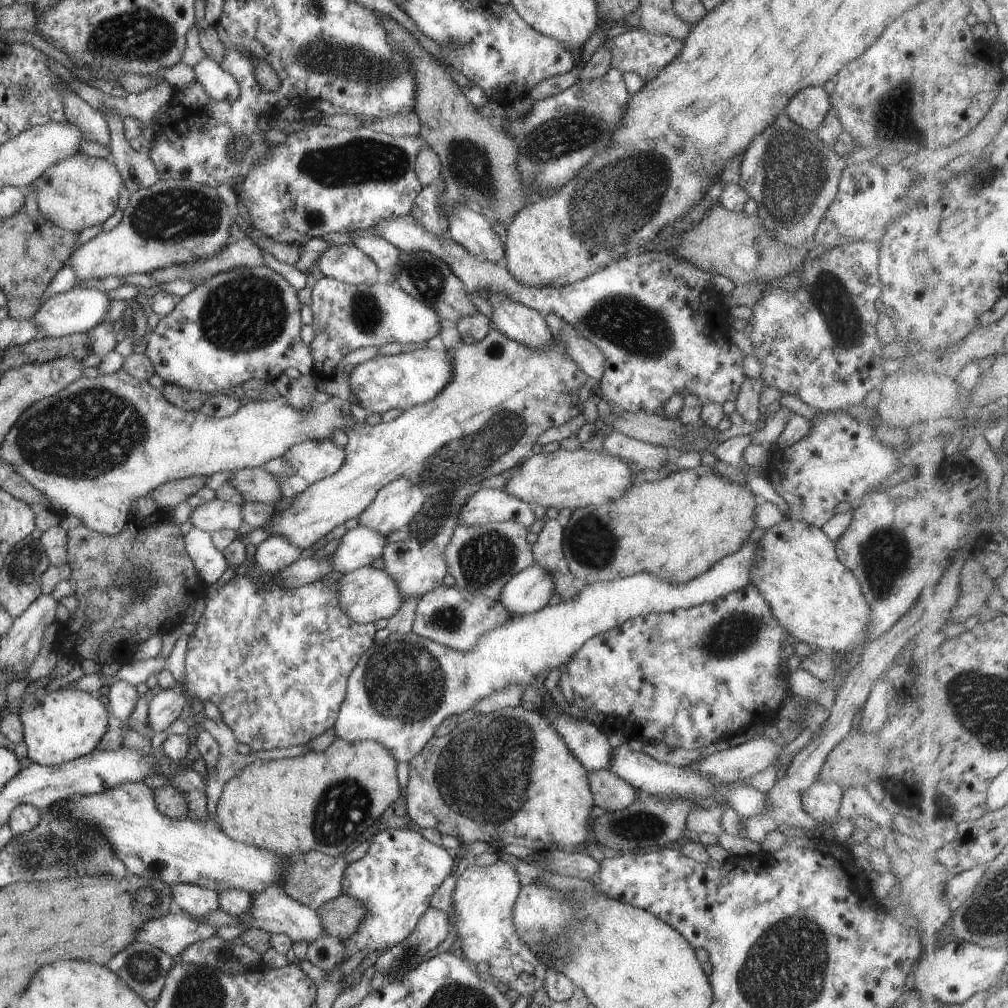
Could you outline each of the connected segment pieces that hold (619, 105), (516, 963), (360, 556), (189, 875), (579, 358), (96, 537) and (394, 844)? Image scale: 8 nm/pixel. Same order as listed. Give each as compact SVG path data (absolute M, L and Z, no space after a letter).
M609 67L609 70L601 78L595 78L595 80L578 80L571 86L565 88L563 92L558 92L553 96L534 101L531 111L522 120L503 119L497 123L501 124L506 134L513 140L522 138L525 134L533 130L533 128L546 121L570 113L584 113L585 115L601 118L607 124L613 126L619 125L625 113L627 100L629 100L629 95L626 91L625 84L623 84L621 74L622 72L619 72L619 70Z
M501 857L491 866L476 866L472 862L459 874L451 896L455 910L457 937L462 939L460 956L468 962L487 962L487 977L514 990L519 996L531 997L543 988L548 971L520 944L510 920L512 907L520 890L521 880L515 872L515 861Z
M364 525L347 530L338 548L330 555L332 570L349 573L370 565L373 560L382 556L386 540L381 533Z
M143 782L121 784L100 794L73 796L49 807L62 813L70 813L75 819L94 825L102 836L108 839L114 854L126 867L127 873L137 877L157 878L169 886L196 885L213 890L217 895L225 890L238 889L253 895L268 887L279 886L278 883L288 870L289 857L229 839L219 829L214 816L207 808L204 819L169 819L160 814L154 807L152 791Z
M547 313L544 318L550 333L564 342L566 352L578 367L580 366L580 370L593 381L599 381L605 371L603 354L589 340L580 337L569 324L565 324L555 314Z
M153 511L151 515L145 516L145 518L137 518L130 516L129 519L123 524L121 531L114 536L101 535L97 532L92 532L85 526L79 525L77 528L73 528L66 532L67 534L67 545L66 545L66 560L71 568L70 582L73 583L74 596L77 599L77 608L75 612L69 615L67 621L67 630L75 636L75 638L59 638L59 644L63 650L67 650L64 655L69 653L69 650L79 642L79 658L91 659L97 665L110 665L114 662L119 665L127 665L131 661L132 655L135 652L135 647L152 636L163 635L171 628L178 624L183 623L185 617L185 611L188 606L193 603L196 599L203 597L203 584L199 581L197 572L195 571L194 565L192 564L190 557L185 553L184 550L184 539L181 536L180 526L173 523L171 517L166 516L160 511Z
M385 830L371 837L372 842L363 858L347 864L340 877L340 893L360 901L366 908L366 916L358 930L342 942L345 946L345 960L360 950L369 953L383 948L382 952L402 942L415 929L418 919L430 904L430 897L449 875L453 868L453 858L449 850L427 842L421 834L413 830Z

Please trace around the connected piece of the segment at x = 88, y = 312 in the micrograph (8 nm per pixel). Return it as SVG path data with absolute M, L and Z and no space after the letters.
M74 286L68 292L49 296L31 319L40 330L40 334L45 334L42 337L63 337L74 333L85 333L104 320L111 305L106 292L90 287Z

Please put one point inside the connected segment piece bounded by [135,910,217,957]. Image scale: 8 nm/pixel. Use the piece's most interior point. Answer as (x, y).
(173, 933)

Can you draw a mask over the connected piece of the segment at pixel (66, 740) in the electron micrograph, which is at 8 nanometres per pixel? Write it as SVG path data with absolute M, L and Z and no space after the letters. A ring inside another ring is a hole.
M56 685L35 690L22 701L18 714L24 733L22 742L27 746L26 758L31 763L56 766L91 753L106 732L110 715L107 706L98 700L96 693L86 694L74 689L59 690Z

